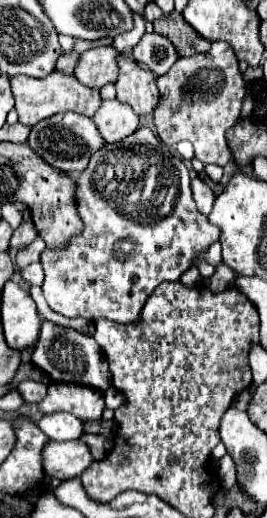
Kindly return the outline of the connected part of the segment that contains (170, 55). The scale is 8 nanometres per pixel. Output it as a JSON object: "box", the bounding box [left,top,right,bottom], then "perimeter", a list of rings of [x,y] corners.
{"box":[132,32,178,76],"perimeter":[[[154,32],[142,36],[142,40],[132,48],[132,58],[156,76],[164,76],[178,60],[178,52],[168,38]]]}

